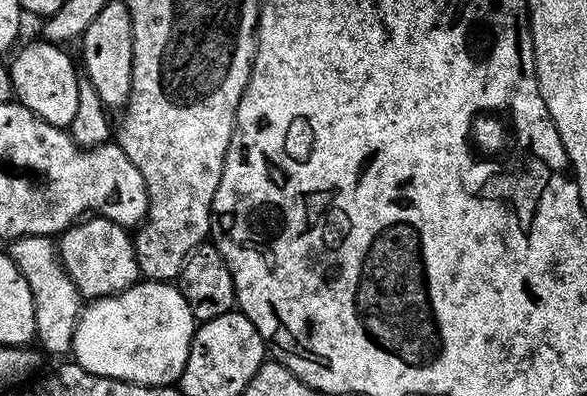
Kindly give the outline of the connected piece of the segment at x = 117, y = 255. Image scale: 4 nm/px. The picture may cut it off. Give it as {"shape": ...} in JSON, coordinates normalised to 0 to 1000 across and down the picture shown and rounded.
{"shape":[[[169,543],[143,556],[114,581],[104,598],[104,657],[136,742],[148,755],[191,750],[239,717],[240,682],[230,614],[211,571]]]}

